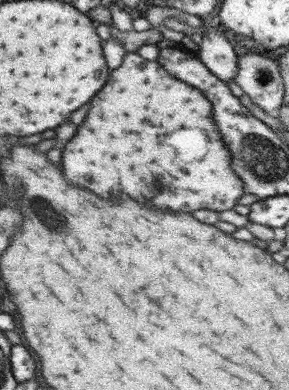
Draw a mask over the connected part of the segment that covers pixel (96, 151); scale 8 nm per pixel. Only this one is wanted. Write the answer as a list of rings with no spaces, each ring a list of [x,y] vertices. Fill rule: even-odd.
[[[126,53],[123,63],[119,69],[111,71],[107,83],[103,85],[103,89],[97,93],[97,97],[93,97],[89,113],[85,117],[85,121],[79,125],[77,135],[71,139],[71,145],[67,143],[63,149],[63,175],[69,179],[69,185],[73,187],[85,187],[89,191],[93,191],[95,195],[103,197],[103,199],[117,199],[121,193],[129,195],[131,199],[135,197],[157,197],[155,199],[155,207],[163,209],[163,211],[177,211],[177,213],[191,213],[197,209],[211,209],[211,211],[222,212],[234,209],[239,198],[245,195],[243,183],[236,177],[230,165],[231,151],[229,147],[221,141],[221,135],[217,133],[217,127],[213,123],[213,117],[209,113],[213,113],[213,107],[209,103],[209,99],[205,101],[205,93],[201,89],[193,89],[191,85],[185,85],[183,81],[177,81],[175,77],[165,75],[165,69],[161,69],[161,65],[157,61],[149,61],[143,59],[137,53]]]

